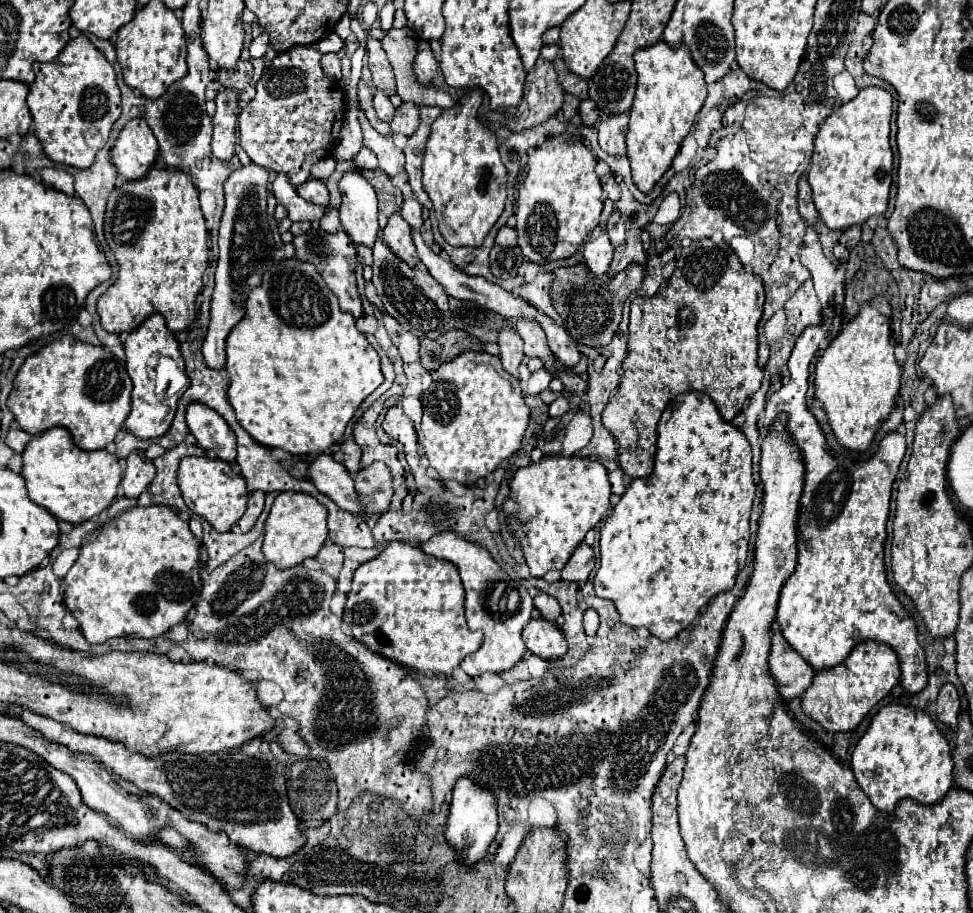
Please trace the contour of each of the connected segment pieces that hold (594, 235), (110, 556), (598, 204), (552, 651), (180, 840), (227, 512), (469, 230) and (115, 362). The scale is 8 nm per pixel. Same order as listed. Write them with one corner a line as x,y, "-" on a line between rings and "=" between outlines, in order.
596,227
582,247
584,261
594,275
604,275
612,263
612,243
606,229
=
132,507
114,517
100,533
80,547
80,555
66,581
66,607
80,623
88,643
104,643
112,637
142,637
154,639
166,633
172,625
186,621
186,613
196,605
202,591
200,579
200,541
190,533
188,523
170,507
=
562,133
546,139
530,157
522,183
518,185
516,231
522,255
536,263
568,259
588,233
600,225
604,191
594,171
596,157
582,139
=
532,619
522,631
522,639
534,655
546,661
560,659
568,651
568,643
562,631
546,619
=
164,829
160,835
158,835
158,841
162,841
164,845
168,845
168,847
172,847
172,849
186,849
186,839
180,835
180,833
176,833
174,829
=
186,457
178,467
178,485
188,509
204,517
216,531
230,531
246,511
248,489
242,475
222,459
=
472,89
470,93
462,95
454,107
442,111
440,117
432,123
432,133
424,153
424,165
422,165
424,191
428,193
434,205
436,219
440,223
440,233
450,245
462,245
462,247
482,245
482,241
486,239
488,231
498,221
506,205
506,193
508,193
506,167
498,155
496,133
490,131
488,125
478,115
480,105
482,105
482,89
=
64,335
22,363
18,379
14,379
8,409
14,413
18,425
30,435
38,435
50,427
66,427
80,449
96,451
114,441
116,433
122,429
122,423
130,413
130,393
132,381
124,361
106,347

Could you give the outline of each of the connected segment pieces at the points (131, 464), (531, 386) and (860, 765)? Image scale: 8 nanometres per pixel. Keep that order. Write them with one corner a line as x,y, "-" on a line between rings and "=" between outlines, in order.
132,451
126,459
126,471
122,477
124,495
130,499
138,499
140,493
148,489
154,475
156,475
156,467
144,455
144,451
=
538,369
538,371
534,371
534,373
530,375
528,383
526,383
526,393
528,393
528,395
538,395
538,393
542,393
544,389
548,389
550,379
552,379
552,377
548,375
546,369
=
888,705
874,715
868,731
858,741
852,753
852,771
860,789
880,811
894,813
902,799
934,805
942,801
952,787
950,745
928,713

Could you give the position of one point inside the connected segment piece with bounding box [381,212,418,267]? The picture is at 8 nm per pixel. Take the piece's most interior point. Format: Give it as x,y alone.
396,234

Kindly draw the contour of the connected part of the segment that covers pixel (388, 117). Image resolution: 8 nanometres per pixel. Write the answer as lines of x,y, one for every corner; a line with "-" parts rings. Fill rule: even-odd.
376,91
376,95
374,95
374,109
376,109
378,119
388,121
388,123
392,121
392,117
394,117
394,107
392,107
390,99
388,99
382,91

